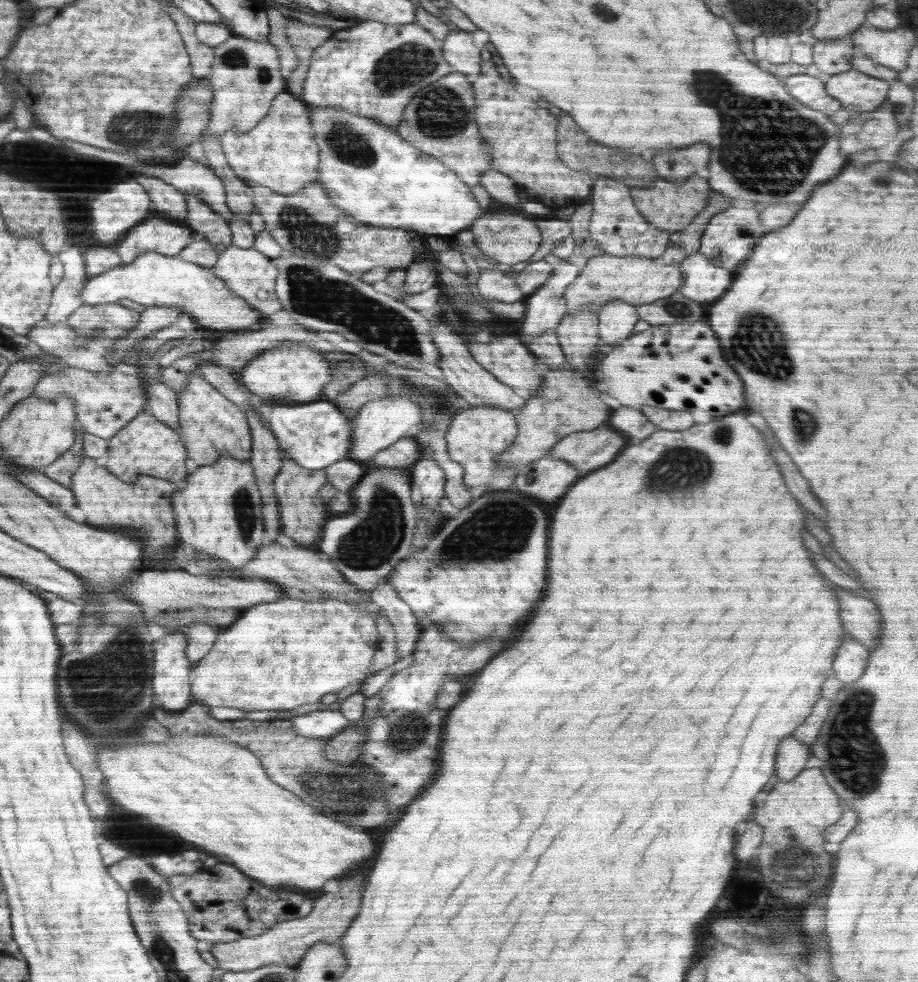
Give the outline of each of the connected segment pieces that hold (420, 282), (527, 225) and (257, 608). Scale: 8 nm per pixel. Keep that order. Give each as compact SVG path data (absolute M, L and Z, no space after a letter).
M430 250L426 254L430 261L416 258L405 270L405 282L402 289L407 295L423 293L436 286L436 283L440 281L431 261L432 259L437 262L435 257L432 256Z
M485 212L472 223L469 229L476 235L476 244L474 245L484 255L506 265L528 261L541 248L542 236L539 228L530 218L524 218L522 215L510 216L510 214L488 214Z
M282 598L248 607L234 624L221 630L207 656L192 668L192 702L246 711L290 710L320 702L325 694L335 696L343 688L363 682L368 678L368 668L382 641L376 628L375 614L366 610L370 610L368 600L362 604L350 604L336 598L312 601Z

